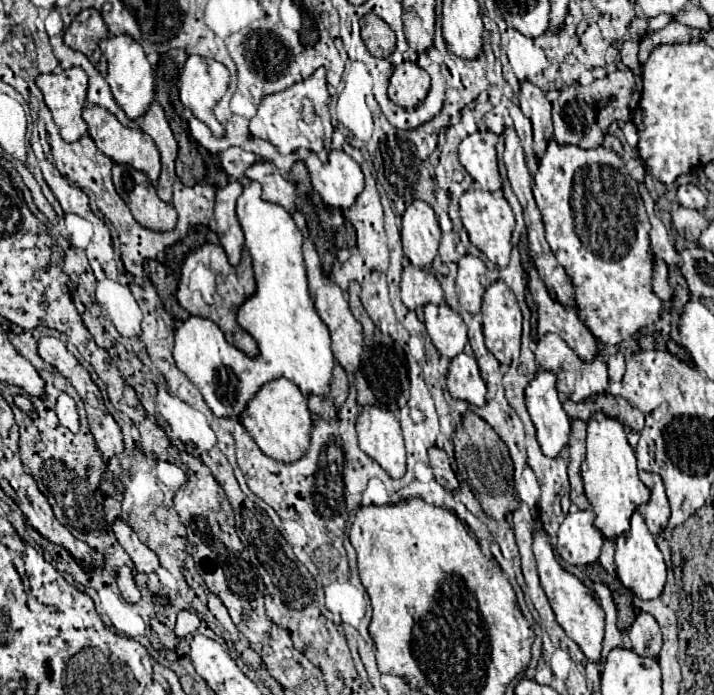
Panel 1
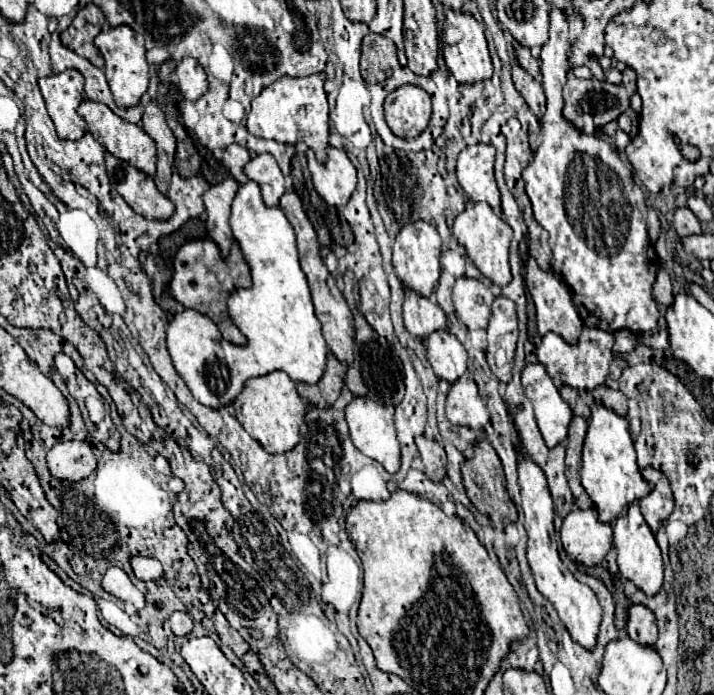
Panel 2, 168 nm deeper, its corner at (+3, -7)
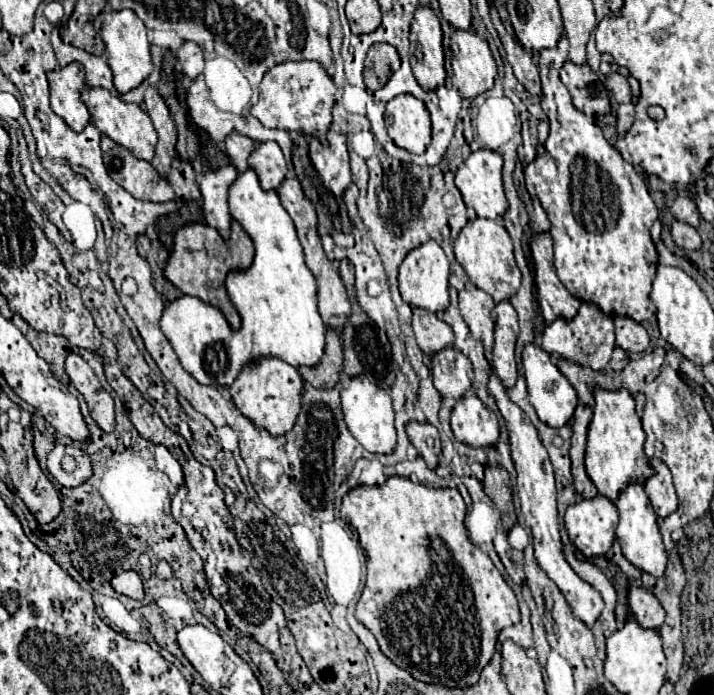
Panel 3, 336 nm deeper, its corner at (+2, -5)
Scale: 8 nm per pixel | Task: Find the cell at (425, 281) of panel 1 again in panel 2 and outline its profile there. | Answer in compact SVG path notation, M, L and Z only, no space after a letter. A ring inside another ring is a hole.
M405 289L403 319L405 319L405 329L419 339L439 329L447 329L447 317L443 309L433 299L421 297L411 289Z

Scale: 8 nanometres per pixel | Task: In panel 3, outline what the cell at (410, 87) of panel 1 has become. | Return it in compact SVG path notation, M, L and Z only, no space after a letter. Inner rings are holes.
M396 95L384 111L392 141L412 153L424 153L430 143L430 115L424 101L412 95Z

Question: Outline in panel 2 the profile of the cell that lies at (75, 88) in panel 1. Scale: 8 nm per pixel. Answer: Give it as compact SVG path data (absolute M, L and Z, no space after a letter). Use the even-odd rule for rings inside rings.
M67 69L63 73L39 79L47 111L61 139L75 141L85 135L87 123L77 113L77 107L83 101L83 83L85 79L77 69Z

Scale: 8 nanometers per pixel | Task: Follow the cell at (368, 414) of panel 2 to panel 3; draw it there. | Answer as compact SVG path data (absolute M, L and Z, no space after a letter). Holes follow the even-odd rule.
M358 375L350 381L350 387L342 389L342 413L350 433L356 441L370 453L376 455L390 455L396 449L396 429L394 429L394 409L390 393L368 383L364 375Z

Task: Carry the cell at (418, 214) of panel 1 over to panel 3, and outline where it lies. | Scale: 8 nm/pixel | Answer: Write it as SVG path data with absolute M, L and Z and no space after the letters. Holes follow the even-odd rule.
M428 239L426 243L418 245L404 257L398 271L400 295L412 307L422 307L438 313L448 305L448 275L450 275L450 263L442 247L434 239Z

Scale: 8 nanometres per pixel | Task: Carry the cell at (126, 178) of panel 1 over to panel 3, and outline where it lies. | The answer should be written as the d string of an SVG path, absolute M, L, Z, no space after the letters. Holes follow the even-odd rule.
M102 137L102 155L108 175L140 201L166 203L174 199L174 191L166 179L156 175L156 169L142 159L136 159L126 147Z

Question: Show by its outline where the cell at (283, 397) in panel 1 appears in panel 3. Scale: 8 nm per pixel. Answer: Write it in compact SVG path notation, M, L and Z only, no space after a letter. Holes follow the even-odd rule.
M276 357L254 359L240 371L236 383L232 383L230 387L232 401L240 409L240 413L246 419L250 419L258 429L266 429L274 437L292 431L300 413L302 393L304 393L304 381L300 379L300 373L292 365Z

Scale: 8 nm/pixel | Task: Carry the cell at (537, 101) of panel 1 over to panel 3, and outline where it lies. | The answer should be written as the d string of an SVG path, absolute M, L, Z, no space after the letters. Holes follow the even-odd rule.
M490 7L490 15L492 15L494 27L496 27L498 35L500 35L500 41L502 41L502 45L504 45L504 49L506 49L508 63L512 65L516 79L526 87L526 91L528 91L530 95L540 97L540 95L542 95L542 83L540 83L538 67L532 63L530 55L524 53L522 45L520 45L512 35L506 33L506 29L504 29L504 25L502 25L502 21L500 21L500 17L498 17L498 13L496 13L494 7Z

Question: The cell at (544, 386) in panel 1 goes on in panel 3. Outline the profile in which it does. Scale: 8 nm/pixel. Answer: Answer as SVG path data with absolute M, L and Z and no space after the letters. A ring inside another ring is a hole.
M526 345L522 351L522 365L524 365L524 377L526 377L526 385L528 385L528 397L532 407L536 409L538 417L542 423L546 423L548 427L564 427L576 409L576 391L574 387L568 383L568 379L564 379L564 375L560 375L554 359L542 351L536 345Z

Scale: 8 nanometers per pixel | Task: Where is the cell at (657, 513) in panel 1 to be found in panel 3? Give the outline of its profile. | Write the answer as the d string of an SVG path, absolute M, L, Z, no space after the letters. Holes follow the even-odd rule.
M650 459L650 467L654 469L654 475L644 483L646 495L654 507L654 513L658 517L668 517L678 507L678 497L672 485L670 469L660 459Z

